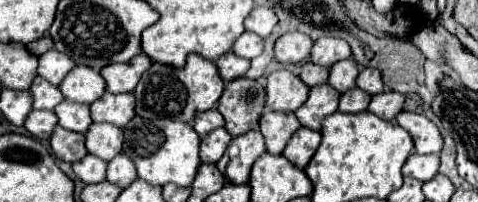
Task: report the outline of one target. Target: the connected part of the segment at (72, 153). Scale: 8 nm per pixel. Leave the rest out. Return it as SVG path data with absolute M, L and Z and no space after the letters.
M62 126L54 128L54 134L50 136L50 146L52 146L52 152L58 160L64 160L70 164L88 154L86 146L84 146L84 134L66 130Z

